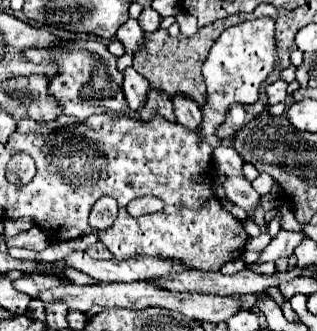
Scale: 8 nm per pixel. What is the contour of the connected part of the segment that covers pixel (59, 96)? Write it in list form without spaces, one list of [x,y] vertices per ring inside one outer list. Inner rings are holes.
[[[76,37],[68,41],[70,49],[64,49],[64,53],[46,53],[46,49],[26,49],[26,53],[22,53],[26,61],[34,63],[48,61],[50,55],[54,55],[54,61],[58,61],[62,73],[58,77],[48,77],[48,87],[52,99],[56,99],[56,105],[60,105],[62,115],[86,119],[94,113],[130,113],[122,93],[122,73],[116,65],[118,57],[112,55],[102,41],[84,41]]]

